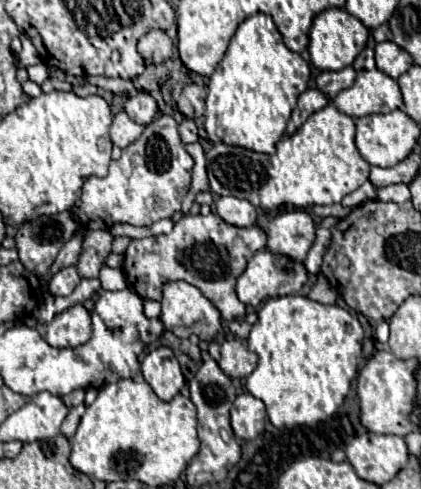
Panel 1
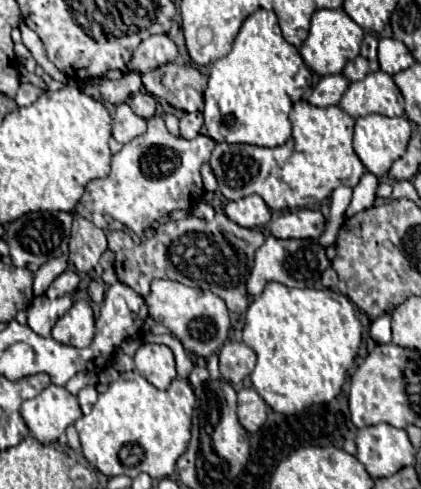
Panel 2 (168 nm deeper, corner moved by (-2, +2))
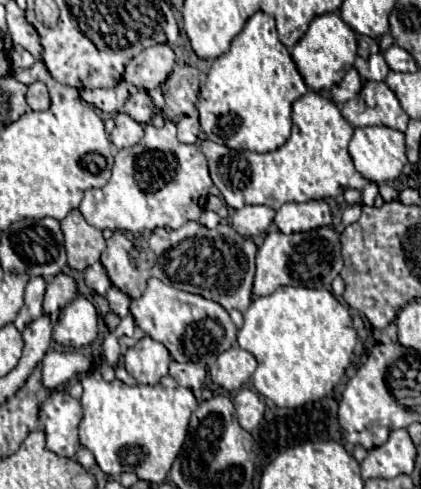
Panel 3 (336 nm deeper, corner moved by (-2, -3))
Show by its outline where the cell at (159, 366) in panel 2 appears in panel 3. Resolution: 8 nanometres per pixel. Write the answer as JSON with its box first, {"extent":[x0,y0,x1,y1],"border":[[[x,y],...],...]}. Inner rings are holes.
{"extent":[124,337,170,385],"border":[[[142,337],[124,355],[126,371],[140,385],[158,383],[168,373],[168,363],[170,363],[168,349],[150,337]]]}

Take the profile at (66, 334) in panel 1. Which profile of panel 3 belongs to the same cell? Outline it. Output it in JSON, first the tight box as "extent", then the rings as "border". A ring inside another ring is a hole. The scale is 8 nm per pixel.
{"extent":[52,297,98,349],"border":[[[76,297],[60,313],[52,339],[70,349],[82,349],[90,345],[98,335],[98,313],[86,297]]]}

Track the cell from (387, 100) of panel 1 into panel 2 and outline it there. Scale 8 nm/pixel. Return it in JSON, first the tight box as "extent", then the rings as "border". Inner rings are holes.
{"extent":[338,70,404,118],"border":[[[378,70],[366,74],[364,80],[352,82],[348,90],[342,94],[338,104],[352,118],[368,116],[368,114],[384,114],[384,116],[402,116],[404,114],[404,98],[394,84],[392,76]]]}

